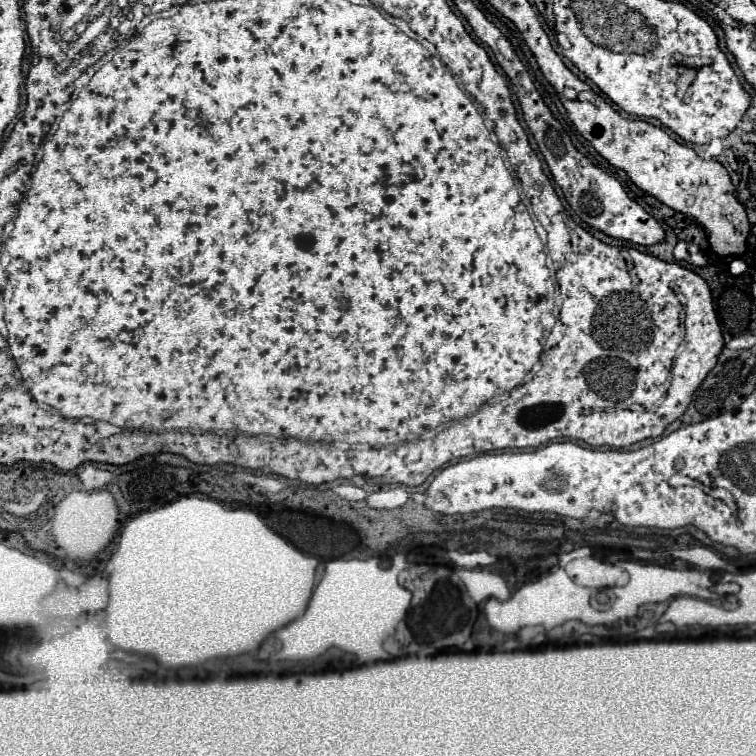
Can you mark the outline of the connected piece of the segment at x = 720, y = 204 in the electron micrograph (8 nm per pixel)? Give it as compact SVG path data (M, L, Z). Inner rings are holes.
M561 99L575 129L597 149L597 153L611 165L623 169L641 191L653 195L675 211L697 217L707 229L711 249L717 255L733 257L745 253L749 221L743 205L735 199L729 173L719 161L703 161L691 147L671 139L661 127L643 119L627 119L601 99Z

